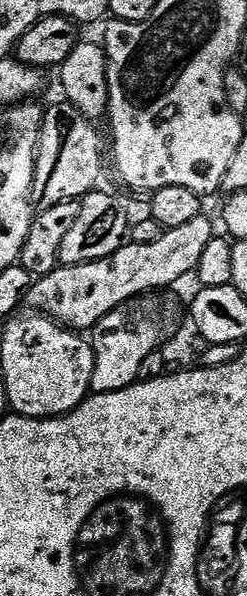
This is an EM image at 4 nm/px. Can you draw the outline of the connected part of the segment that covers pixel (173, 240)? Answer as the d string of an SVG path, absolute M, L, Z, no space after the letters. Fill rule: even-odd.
M202 213L187 221L187 225L179 225L179 229L162 230L159 241L151 241L147 245L126 242L98 263L70 267L59 265L34 282L29 291L28 306L78 333L88 332L97 326L103 316L116 307L122 307L130 299L169 289L184 275L192 276L199 265L199 257L203 257L203 249L211 245L214 237L212 221L208 219L208 214Z

